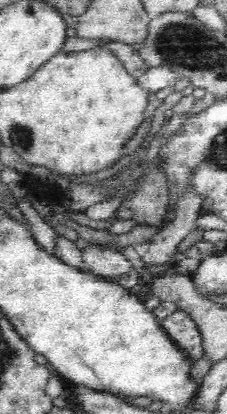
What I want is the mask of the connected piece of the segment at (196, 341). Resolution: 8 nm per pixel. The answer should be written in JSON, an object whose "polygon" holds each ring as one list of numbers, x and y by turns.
{"polygon":[[177,309,176,312,161,321,164,329,169,333,179,346,187,350,187,354,195,361,203,358,205,348,203,348,202,332,198,324,193,320,188,311]]}

